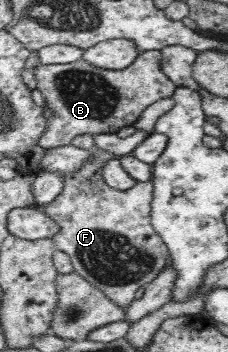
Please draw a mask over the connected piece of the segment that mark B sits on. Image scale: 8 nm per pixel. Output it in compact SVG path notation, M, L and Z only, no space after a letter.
M150 50L140 53L128 67L108 70L88 63L82 58L68 64L39 64L35 69L37 89L42 93L44 102L41 111L46 120L45 129L37 140L44 149L70 144L78 135L114 134L120 128L128 128L140 118L140 114L156 100L173 96L175 84L161 71L161 51Z

